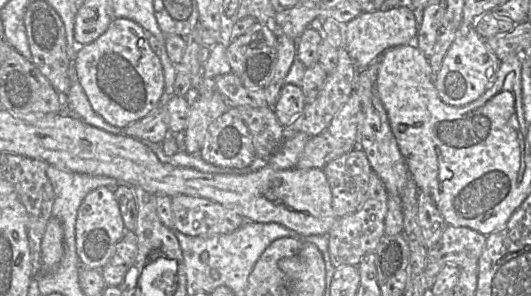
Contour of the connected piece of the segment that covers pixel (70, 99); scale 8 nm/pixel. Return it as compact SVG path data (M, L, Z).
M73 64L69 68L68 75L70 78L70 89L63 98L66 109L71 113L70 115L77 116L85 123L111 134L124 134L122 128L107 123L93 110L79 83Z

